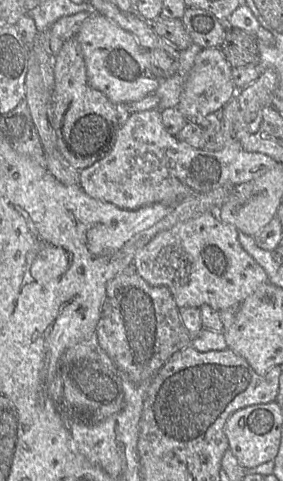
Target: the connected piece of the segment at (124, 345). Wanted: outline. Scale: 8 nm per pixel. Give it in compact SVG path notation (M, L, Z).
M133 263L108 283L96 334L99 345L120 373L126 374L135 383L152 381L172 355L189 347L192 342L192 337L182 322L179 308L169 289L164 286L149 285L137 273Z

